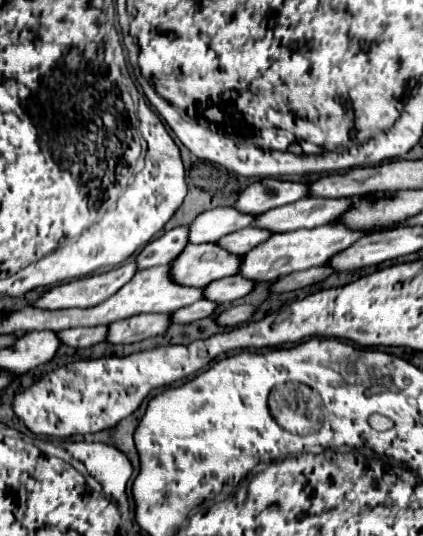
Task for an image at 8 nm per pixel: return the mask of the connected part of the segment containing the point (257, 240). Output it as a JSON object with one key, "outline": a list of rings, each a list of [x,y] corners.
{"outline":[[[248,227],[248,229],[240,229],[224,239],[220,239],[220,245],[226,249],[226,251],[232,251],[232,253],[248,253],[250,249],[258,247],[260,243],[264,243],[264,239],[270,239],[272,237],[272,231],[268,229],[258,229],[258,227]]]}

